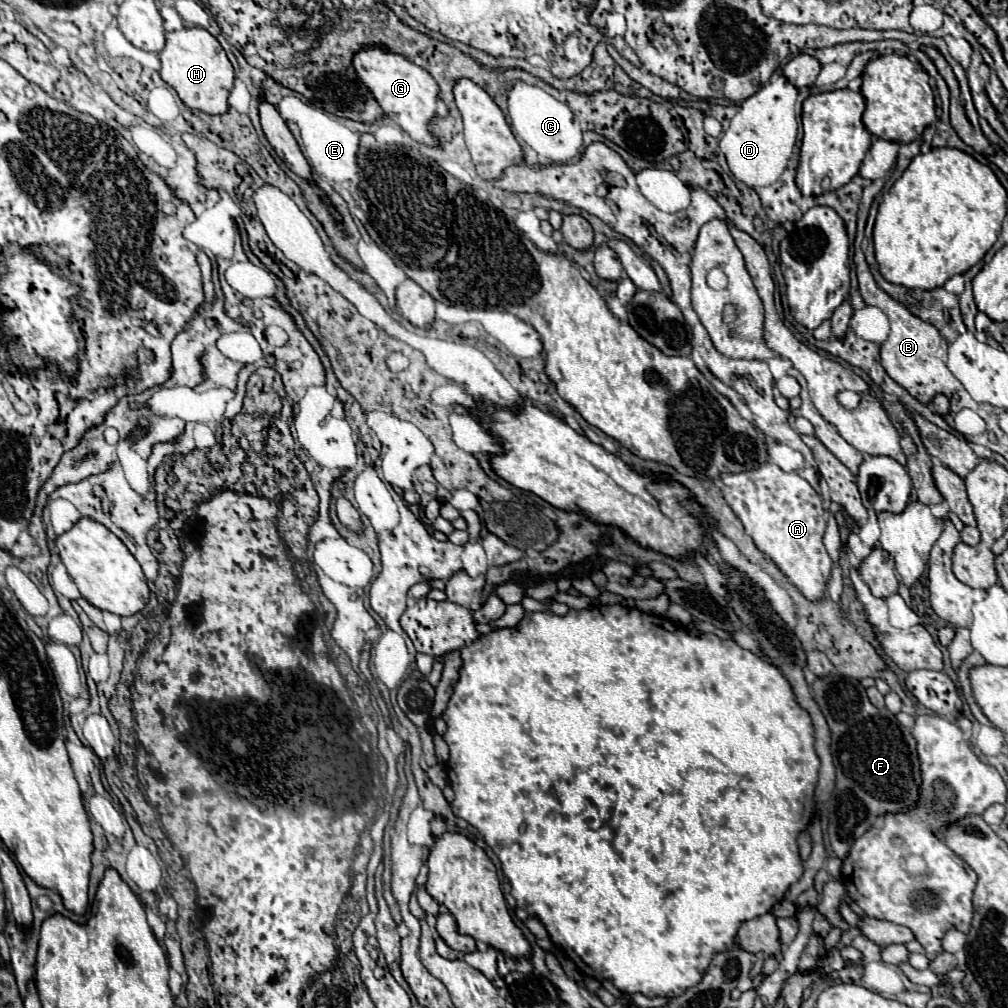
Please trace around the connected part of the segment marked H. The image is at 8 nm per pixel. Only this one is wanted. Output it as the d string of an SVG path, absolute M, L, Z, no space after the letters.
M192 27L166 33L166 47L160 51L160 77L176 89L184 105L210 115L224 115L228 111L228 95L234 85L234 69L222 45L206 29Z

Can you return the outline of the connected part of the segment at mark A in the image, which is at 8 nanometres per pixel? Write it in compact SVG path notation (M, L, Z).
M766 463L754 471L722 473L722 495L740 517L746 533L754 543L782 569L782 573L802 591L804 597L816 601L826 593L826 577L832 559L822 545L826 521L822 515L822 497L796 473L786 473L774 463Z

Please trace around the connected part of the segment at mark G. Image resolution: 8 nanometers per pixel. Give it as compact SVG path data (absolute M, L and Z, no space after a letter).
M364 45L364 49L352 55L352 67L358 79L370 89L382 111L392 121L396 121L414 141L434 145L434 137L428 133L428 121L434 115L438 115L436 111L438 85L426 69L408 61L404 55L382 49L380 45Z

